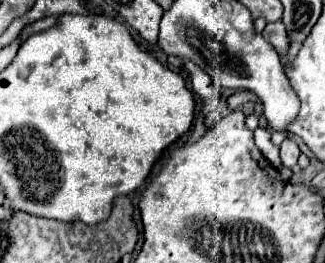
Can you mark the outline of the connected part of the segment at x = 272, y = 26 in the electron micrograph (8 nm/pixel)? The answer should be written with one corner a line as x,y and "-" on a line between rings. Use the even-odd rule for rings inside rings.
281,21
267,23
263,37
277,49
277,51
289,51
289,35
285,31
285,25

